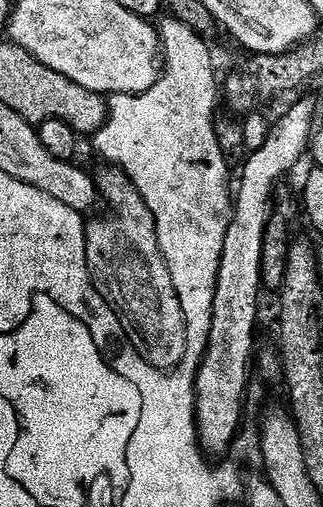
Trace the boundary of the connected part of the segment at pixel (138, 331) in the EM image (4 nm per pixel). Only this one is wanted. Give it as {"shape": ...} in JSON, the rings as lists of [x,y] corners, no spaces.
{"shape":[[[101,168],[105,169],[95,173],[97,191],[103,205],[109,208],[109,213],[113,217],[97,217],[85,226],[86,259],[90,278],[95,291],[113,308],[127,339],[134,345],[135,351],[151,367],[172,371],[185,358],[187,323],[183,315],[183,307],[179,303],[177,288],[173,282],[173,273],[167,267],[167,259],[163,259],[163,251],[159,247],[153,213],[147,207],[147,203],[143,203],[140,191],[135,188],[122,169]]]}

